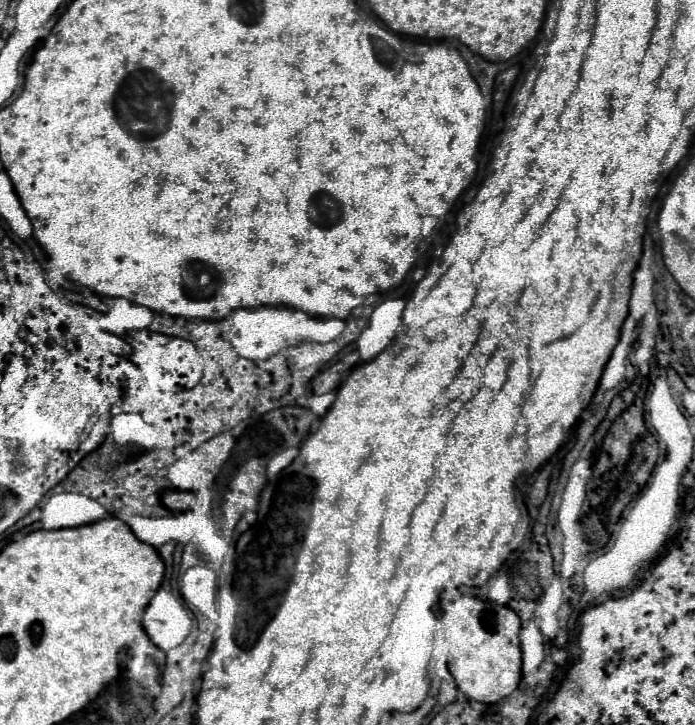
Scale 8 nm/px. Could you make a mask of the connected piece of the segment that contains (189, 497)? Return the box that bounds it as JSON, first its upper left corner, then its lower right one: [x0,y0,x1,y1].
[163,491,195,511]

